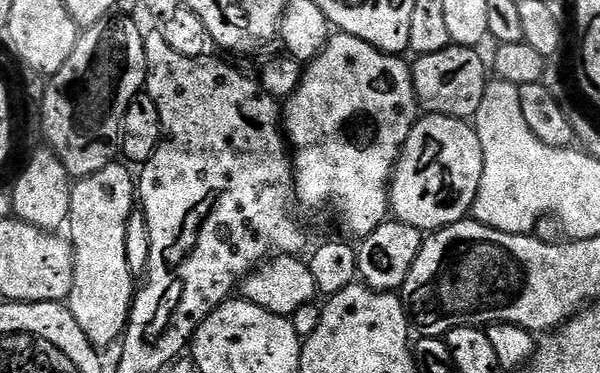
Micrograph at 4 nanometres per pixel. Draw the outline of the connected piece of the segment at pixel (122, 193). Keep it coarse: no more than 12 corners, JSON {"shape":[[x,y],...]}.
{"shape":[[110,162],[75,180],[66,306],[96,349],[134,298],[125,238],[138,187]]}

